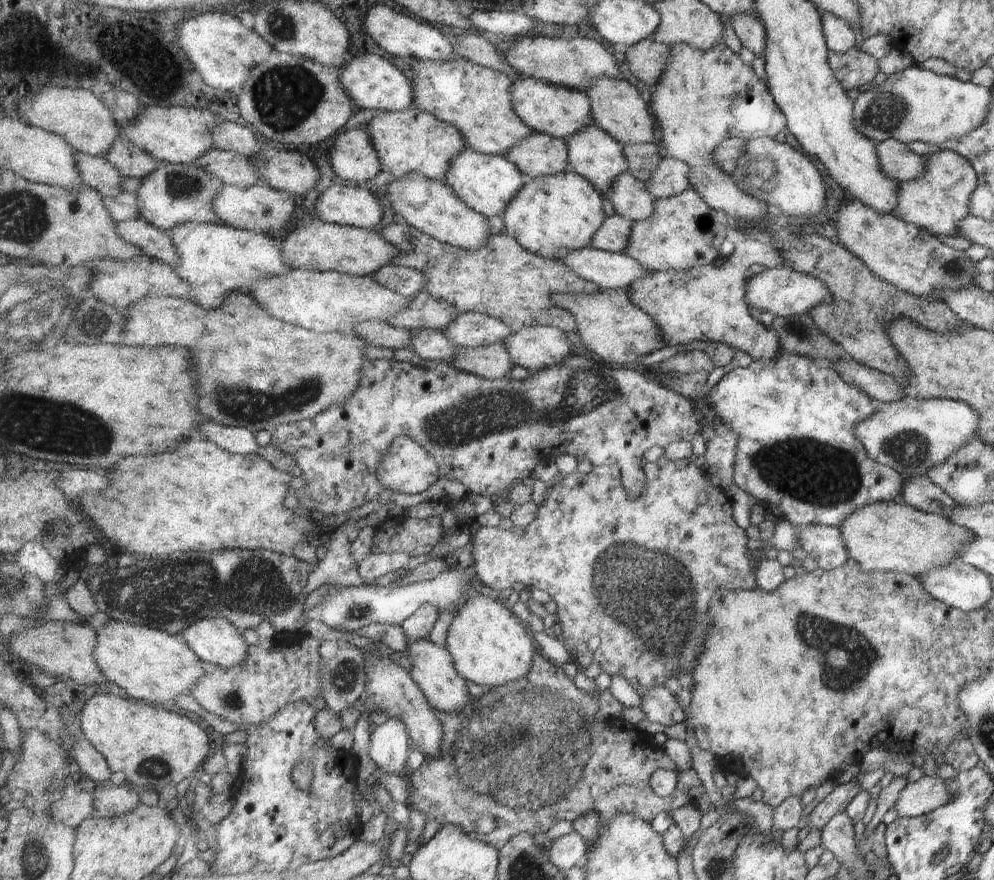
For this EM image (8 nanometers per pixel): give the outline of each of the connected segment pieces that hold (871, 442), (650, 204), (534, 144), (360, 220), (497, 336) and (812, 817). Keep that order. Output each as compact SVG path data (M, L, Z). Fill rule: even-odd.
M903 397L877 403L875 410L852 426L852 435L877 464L889 467L900 476L925 475L928 468L943 462L956 448L976 438L978 416L968 404L955 400Z
M629 171L617 176L612 187L601 194L611 202L615 214L634 223L650 217L655 210L656 200L644 182L637 180Z
M531 131L531 134L512 146L505 154L528 179L565 172L569 151L565 140Z
M333 186L321 192L315 202L317 219L334 225L376 229L381 224L383 208L374 193L361 188Z
M469 311L460 313L443 331L455 345L482 347L503 342L514 331L498 318Z
M851 779L846 783L836 784L809 813L808 826L821 828L834 814L844 812L851 799L860 791L857 781Z

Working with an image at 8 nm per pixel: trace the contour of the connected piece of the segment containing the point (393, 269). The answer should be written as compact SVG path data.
M391 262L376 270L372 277L385 288L401 293L406 298L426 290L426 276L411 267L393 265Z

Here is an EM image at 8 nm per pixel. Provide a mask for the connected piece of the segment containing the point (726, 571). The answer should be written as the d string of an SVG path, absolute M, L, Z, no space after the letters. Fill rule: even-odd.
M662 455L656 461L649 462L644 460L642 467L644 468L648 485L644 494L637 499L632 499L624 489L622 470L618 464L594 467L588 473L579 473L575 470L573 473L553 477L545 483L548 488L546 499L539 505L539 512L535 522L532 522L529 526L514 526L510 529L504 529L501 526L481 527L473 536L472 544L469 548L474 558L471 570L480 579L482 584L497 590L505 590L505 588L510 589L517 582L522 582L527 588L538 588L548 593L558 606L558 623L564 632L563 640L570 650L576 650L575 662L579 667L583 670L589 664L595 662L608 675L623 676L640 697L648 691L649 687L663 685L667 678L671 678L671 676L676 677L679 670L683 669L687 672L693 670L693 660L695 660L695 656L699 652L703 634L705 634L707 624L709 624L707 602L709 602L709 598L716 590L751 590L755 589L756 585L756 582L753 582L753 572L751 572L751 564L749 564L747 550L745 550L747 538L745 538L741 527L733 526L733 530L731 530L731 548L729 548L729 508L732 508L732 506L724 495L723 489L711 485L711 481L707 478L703 468L697 467L693 461L689 461L687 458L671 461L665 455ZM698 494L705 494L707 496L704 504L697 504L696 498ZM593 636L600 638L600 645L595 651L589 650L589 646L587 646L587 642Z

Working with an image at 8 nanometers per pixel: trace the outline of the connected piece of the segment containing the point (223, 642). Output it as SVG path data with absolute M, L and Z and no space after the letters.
M223 617L195 621L179 636L205 665L225 668L240 665L251 648L236 626Z

